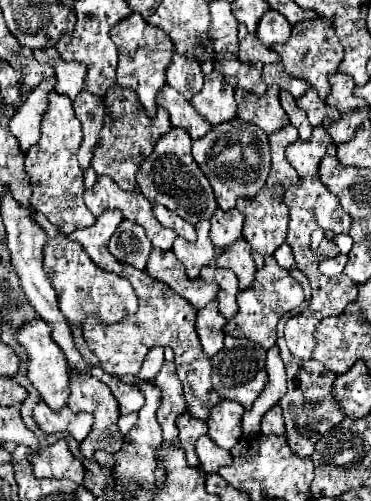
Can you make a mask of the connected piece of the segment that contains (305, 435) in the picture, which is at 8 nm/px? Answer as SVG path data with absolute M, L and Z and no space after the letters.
M291 313L281 317L277 325L277 346L281 348L281 358L287 368L287 394L279 400L279 406L283 408L283 420L285 420L285 436L291 452L299 458L311 458L315 452L317 440L323 436L317 428L335 428L345 416L341 414L341 404L333 396L333 382L337 378L335 372L325 368L323 364L315 360L295 360L287 348L284 338L284 328Z

